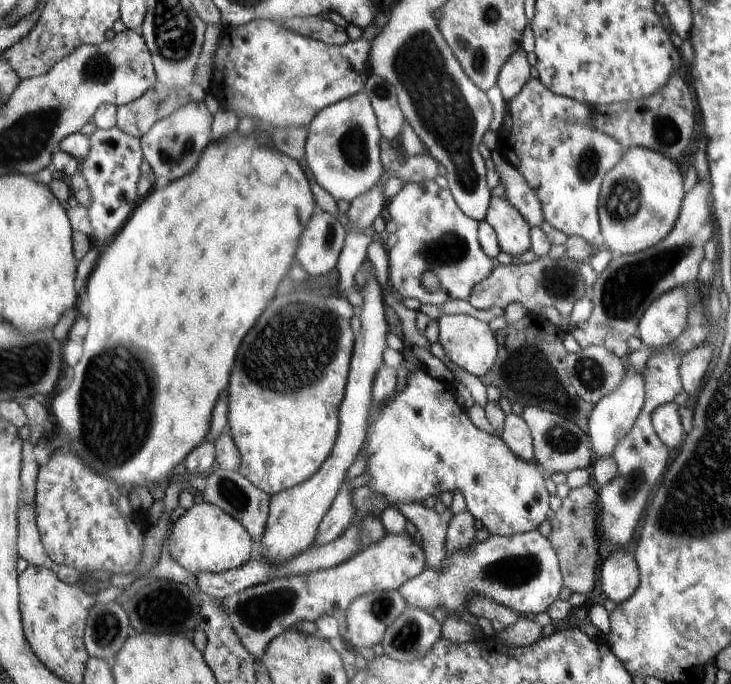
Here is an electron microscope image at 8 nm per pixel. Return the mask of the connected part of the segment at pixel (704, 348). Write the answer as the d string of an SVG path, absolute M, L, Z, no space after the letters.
M708 343L683 354L679 371L683 389L687 394L692 394L698 390L700 382L704 380L704 376L708 372L710 358L712 358L712 350L710 350Z

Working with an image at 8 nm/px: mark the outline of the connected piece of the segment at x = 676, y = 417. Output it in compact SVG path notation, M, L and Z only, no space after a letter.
M672 401L655 408L651 414L651 421L658 438L675 453L686 438L679 406Z

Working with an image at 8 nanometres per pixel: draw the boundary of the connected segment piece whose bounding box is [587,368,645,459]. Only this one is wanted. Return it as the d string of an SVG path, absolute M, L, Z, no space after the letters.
M643 370L640 372L629 371L621 381L620 386L610 394L605 395L596 404L589 418L589 429L587 435L591 442L591 453L593 459L614 457L616 445L629 433L634 421L638 418L645 401L645 384L643 381Z

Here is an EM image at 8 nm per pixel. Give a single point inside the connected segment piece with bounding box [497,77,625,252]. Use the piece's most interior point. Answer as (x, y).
(549, 139)

